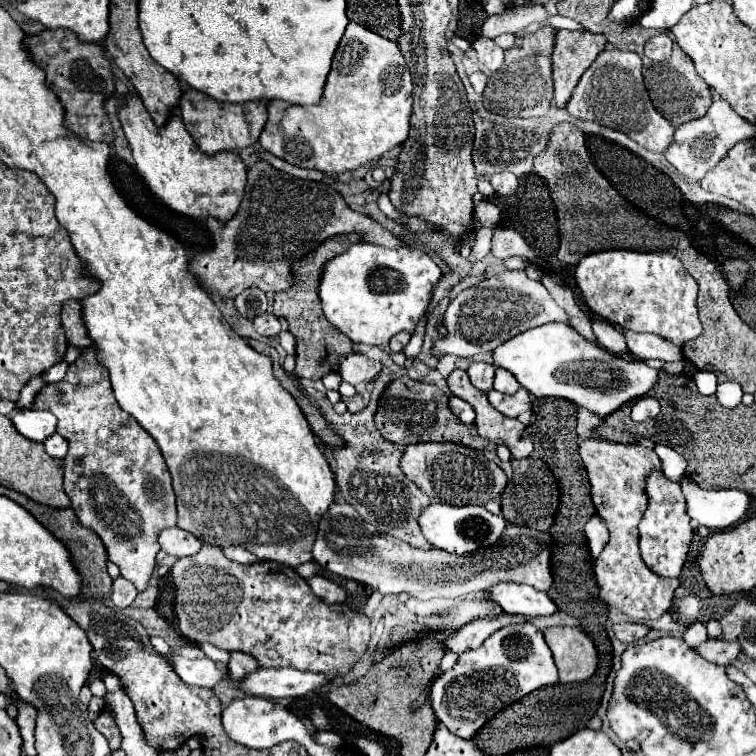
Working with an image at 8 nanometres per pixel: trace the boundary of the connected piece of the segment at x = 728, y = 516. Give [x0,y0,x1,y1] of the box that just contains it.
[681,476,751,530]

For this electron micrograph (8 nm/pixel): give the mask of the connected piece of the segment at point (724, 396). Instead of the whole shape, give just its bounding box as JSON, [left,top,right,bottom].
[717,382,743,408]

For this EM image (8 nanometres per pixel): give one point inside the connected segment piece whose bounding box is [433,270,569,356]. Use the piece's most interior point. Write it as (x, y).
(479, 319)

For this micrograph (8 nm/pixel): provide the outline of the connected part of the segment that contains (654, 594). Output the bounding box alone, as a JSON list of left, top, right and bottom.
[579,440,679,622]

